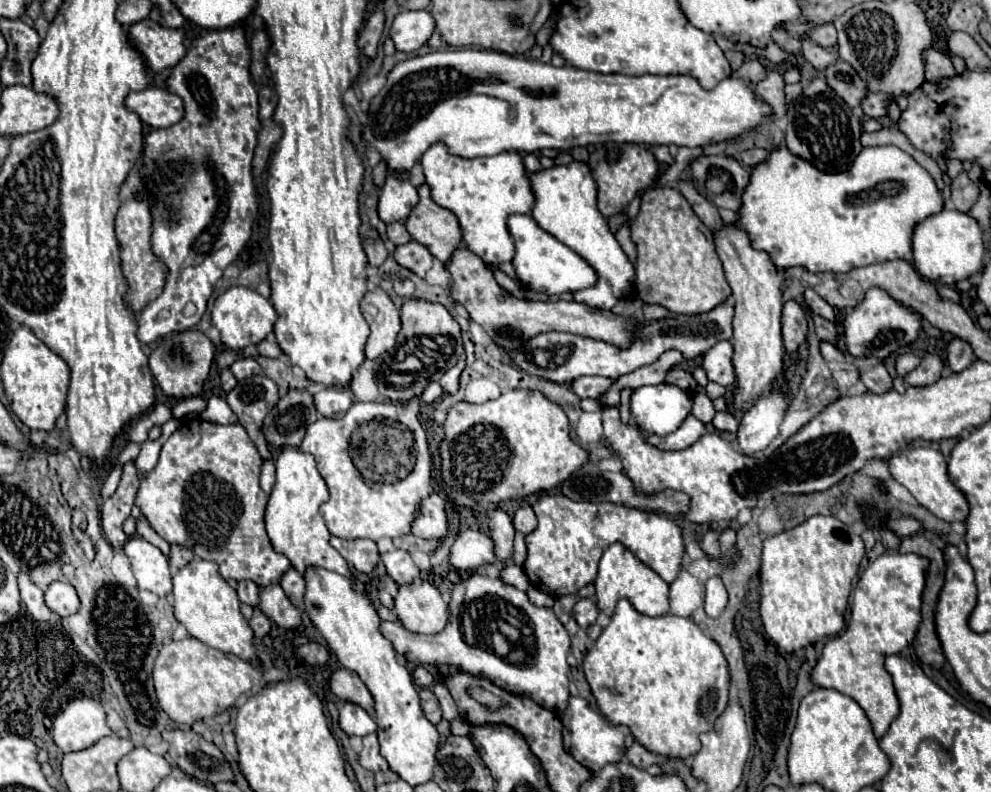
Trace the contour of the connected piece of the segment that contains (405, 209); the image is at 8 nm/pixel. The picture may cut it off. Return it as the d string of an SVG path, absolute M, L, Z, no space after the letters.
M392 171L386 177L378 201L378 215L384 223L408 219L412 207L418 203L418 189L410 181L410 173Z

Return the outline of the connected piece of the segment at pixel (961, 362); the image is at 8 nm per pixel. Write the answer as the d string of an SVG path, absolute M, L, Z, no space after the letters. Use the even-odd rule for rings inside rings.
M952 339L952 343L948 345L948 367L954 373L958 373L958 371L964 371L966 367L970 367L972 361L974 361L972 347L962 339Z

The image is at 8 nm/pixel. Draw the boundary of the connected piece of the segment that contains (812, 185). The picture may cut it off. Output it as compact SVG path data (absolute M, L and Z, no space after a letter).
M866 147L848 171L836 175L818 171L788 149L776 149L766 161L752 169L750 185L742 197L738 227L748 231L752 245L766 251L778 269L802 265L810 273L848 273L872 263L908 259L912 253L914 227L942 209L944 197L938 191L934 177L898 147Z

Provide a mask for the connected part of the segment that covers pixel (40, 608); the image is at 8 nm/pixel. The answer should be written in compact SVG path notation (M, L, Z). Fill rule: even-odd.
M26 573L18 575L18 585L20 585L20 595L22 595L22 603L28 607L30 615L36 621L48 621L50 619L50 609L46 607L44 599L42 599L42 589L38 589L32 579Z

